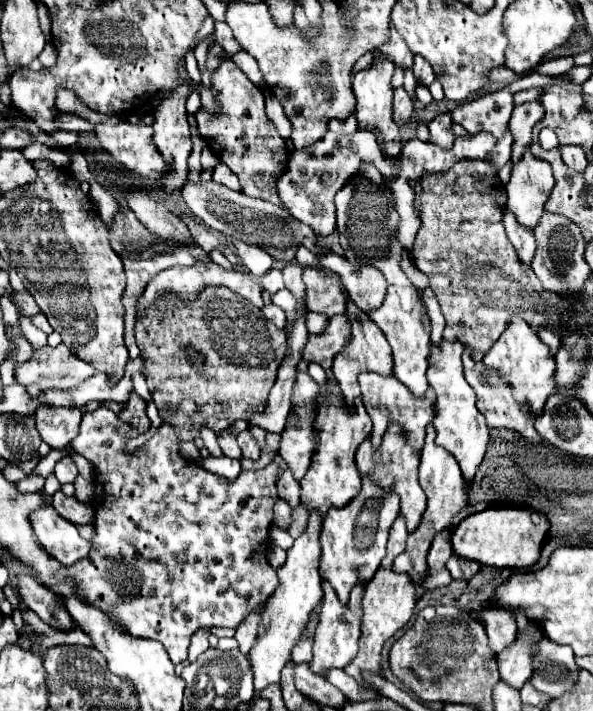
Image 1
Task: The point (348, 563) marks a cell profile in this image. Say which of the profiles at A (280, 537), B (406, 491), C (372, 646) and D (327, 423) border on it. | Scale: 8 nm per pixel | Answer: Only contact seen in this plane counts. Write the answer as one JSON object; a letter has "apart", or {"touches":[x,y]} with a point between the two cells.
{"A":"apart","B":{"touches":[385,489]},"C":{"touches":[385,550]},"D":{"touches":[349,501]}}

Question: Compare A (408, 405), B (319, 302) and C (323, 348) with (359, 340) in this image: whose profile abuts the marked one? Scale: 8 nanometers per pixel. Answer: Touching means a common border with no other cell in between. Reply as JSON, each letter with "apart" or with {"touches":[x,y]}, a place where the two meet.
{"A":{"touches":[366,372]},"B":{"touches":[345,305]},"C":{"touches":[346,344]}}

